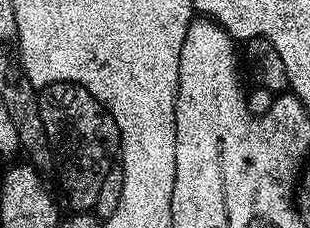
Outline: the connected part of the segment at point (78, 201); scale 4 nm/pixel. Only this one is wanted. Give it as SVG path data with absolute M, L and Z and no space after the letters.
M50 83L38 96L41 121L45 121L45 133L49 133L57 171L63 174L63 191L76 212L90 212L97 205L105 175L117 159L117 125L107 108L76 83Z

